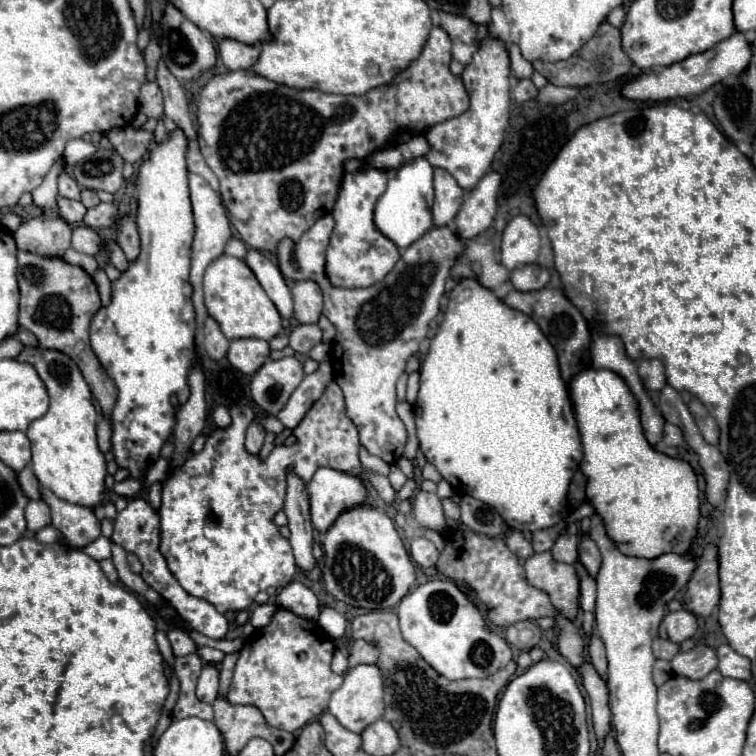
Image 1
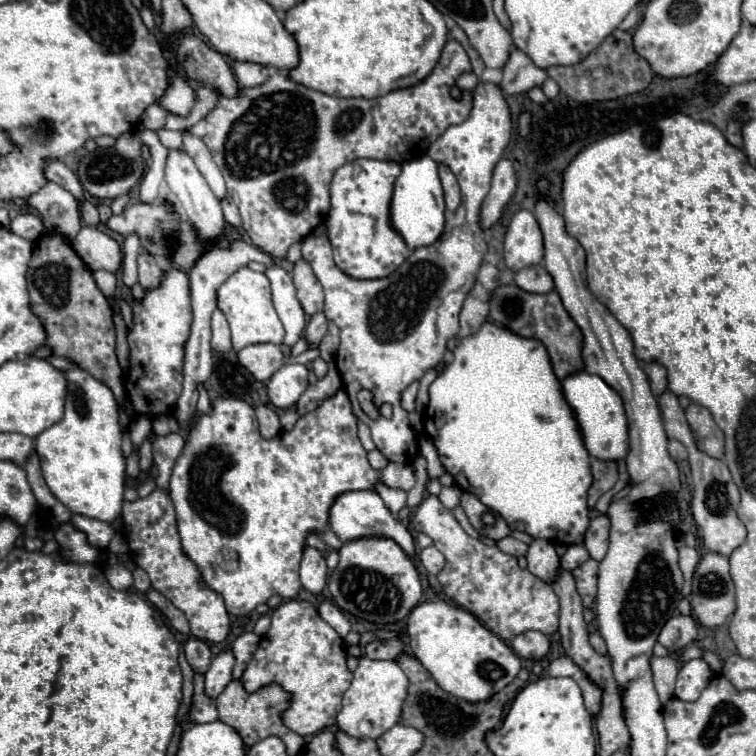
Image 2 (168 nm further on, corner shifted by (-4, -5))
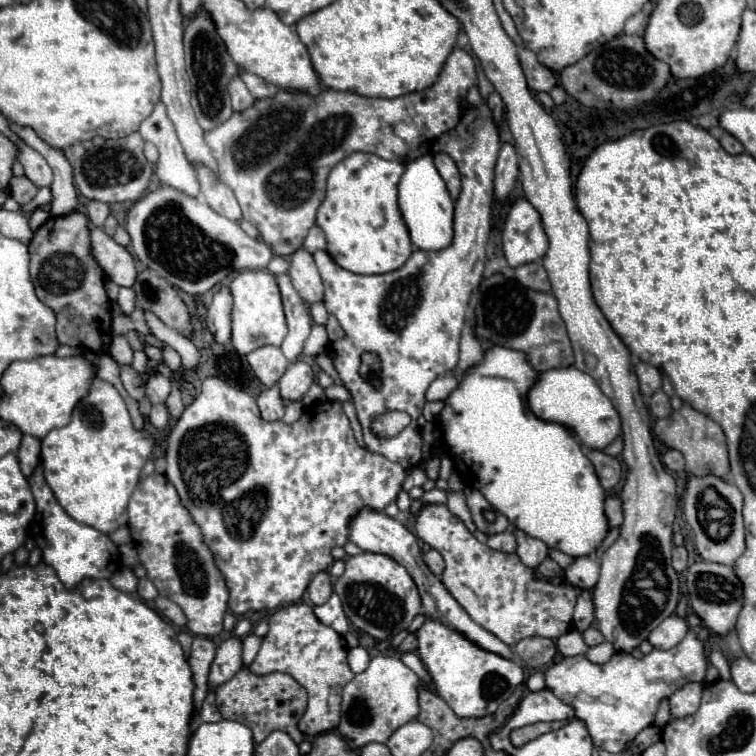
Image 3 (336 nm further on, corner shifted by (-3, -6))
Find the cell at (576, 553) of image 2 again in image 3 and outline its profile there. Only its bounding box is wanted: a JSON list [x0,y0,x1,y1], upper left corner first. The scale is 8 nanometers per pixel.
[565,557,599,589]

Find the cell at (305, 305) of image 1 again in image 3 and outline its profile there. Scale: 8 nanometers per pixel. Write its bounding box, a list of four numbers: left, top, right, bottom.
[289,249,323,303]

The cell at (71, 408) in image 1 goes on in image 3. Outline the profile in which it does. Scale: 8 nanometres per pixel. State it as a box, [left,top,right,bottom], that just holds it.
[41,379,153,533]

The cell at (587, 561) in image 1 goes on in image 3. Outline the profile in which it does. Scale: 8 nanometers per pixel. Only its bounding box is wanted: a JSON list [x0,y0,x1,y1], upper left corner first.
[605,495,623,529]

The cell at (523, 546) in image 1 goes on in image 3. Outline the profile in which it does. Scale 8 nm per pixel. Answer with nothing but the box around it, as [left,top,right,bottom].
[487,529,517,553]

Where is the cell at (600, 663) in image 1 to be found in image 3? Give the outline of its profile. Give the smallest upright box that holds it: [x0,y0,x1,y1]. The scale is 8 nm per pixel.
[583,627,605,647]

